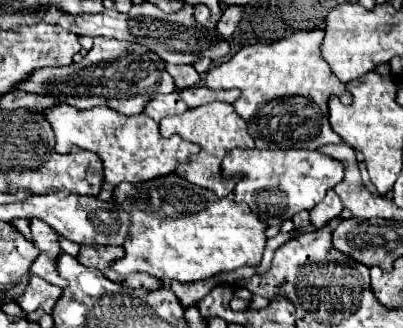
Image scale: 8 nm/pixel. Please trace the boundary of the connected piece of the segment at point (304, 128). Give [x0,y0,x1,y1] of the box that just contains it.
[203,30,352,150]

